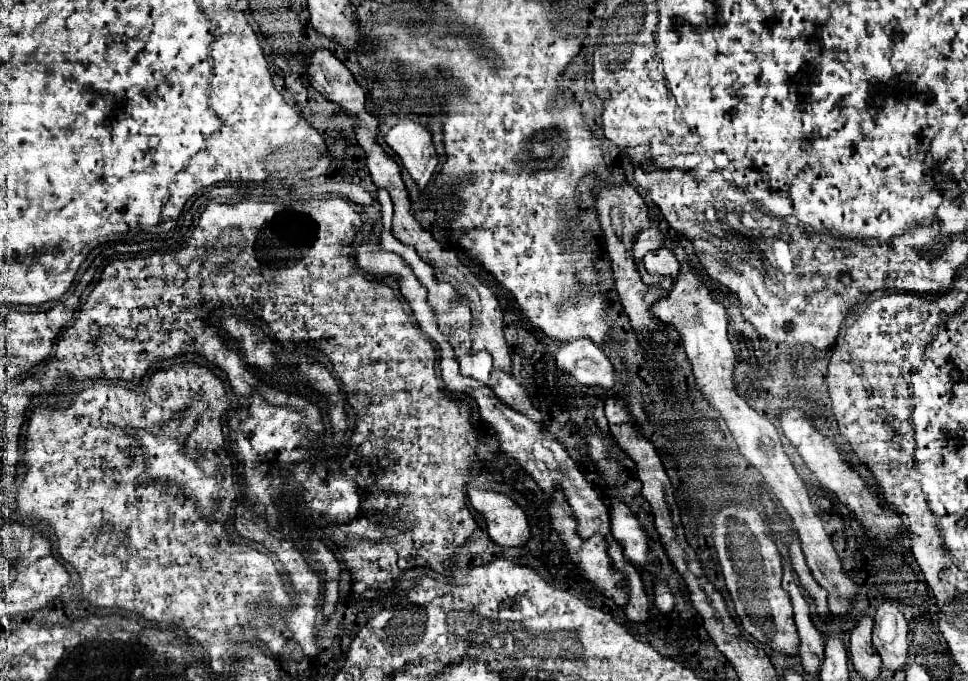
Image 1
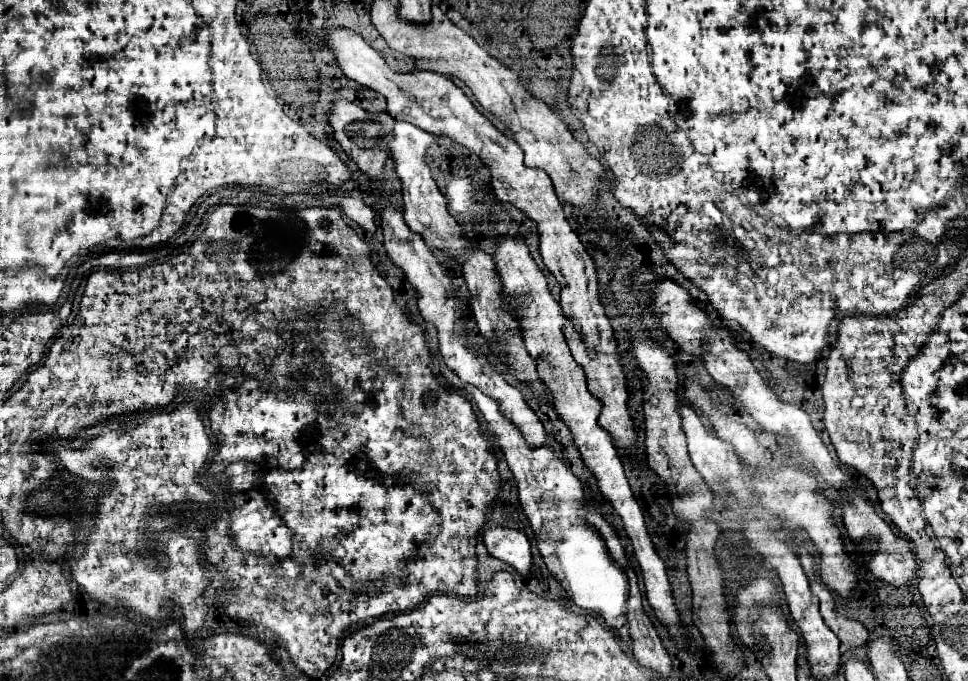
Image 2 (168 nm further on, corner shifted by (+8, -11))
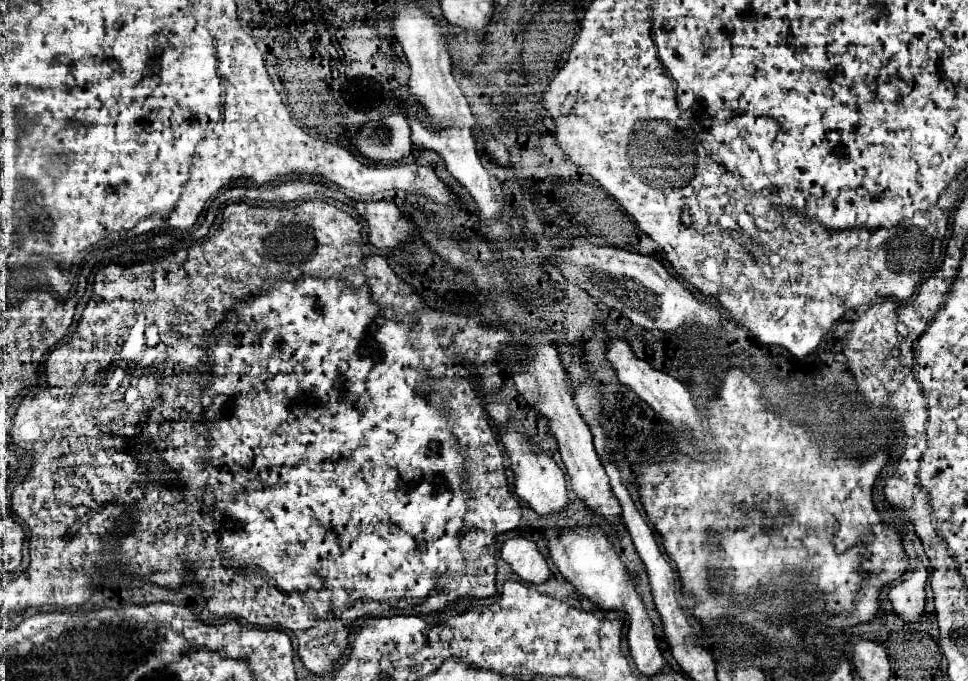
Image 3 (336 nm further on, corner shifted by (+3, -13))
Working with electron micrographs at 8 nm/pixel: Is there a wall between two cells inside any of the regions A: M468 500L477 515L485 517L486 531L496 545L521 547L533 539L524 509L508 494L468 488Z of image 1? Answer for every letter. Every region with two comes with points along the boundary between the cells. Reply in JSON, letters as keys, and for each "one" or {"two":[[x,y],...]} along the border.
{"A":"one"}

